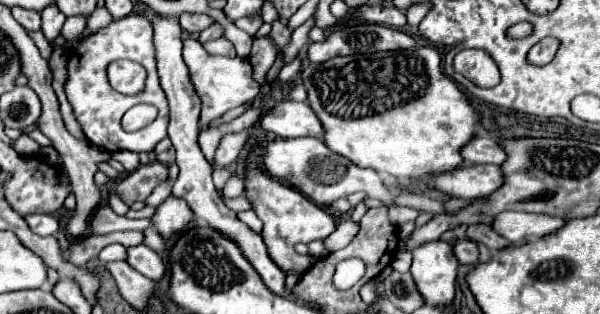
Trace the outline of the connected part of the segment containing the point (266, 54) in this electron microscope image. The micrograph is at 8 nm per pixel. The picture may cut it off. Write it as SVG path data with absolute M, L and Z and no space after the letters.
M270 35L254 39L252 53L250 53L248 61L252 63L254 79L258 79L260 85L266 85L266 71L270 69L270 63L274 63L274 55L276 55L276 45L270 39Z

